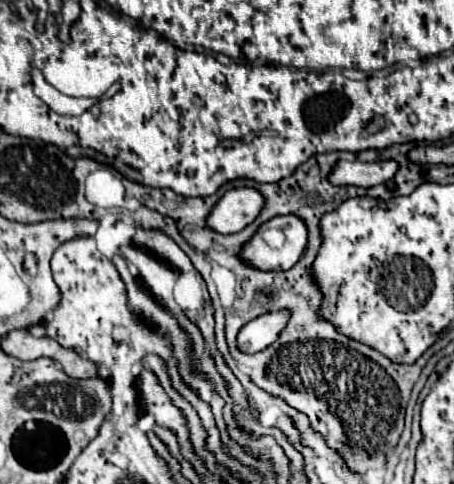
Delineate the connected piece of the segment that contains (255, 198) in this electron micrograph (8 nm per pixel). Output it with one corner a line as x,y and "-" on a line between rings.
233,188
211,210
207,224
219,234
235,234
249,226
263,210
265,198
257,188

